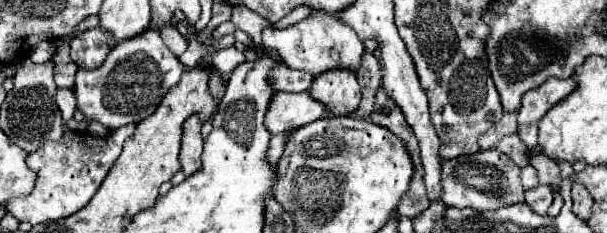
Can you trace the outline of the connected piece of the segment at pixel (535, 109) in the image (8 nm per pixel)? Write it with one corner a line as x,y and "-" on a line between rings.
549,78
539,88
527,92
521,100
519,108
519,138
527,144
527,148
537,146
537,122
539,118
559,100
563,100
567,94
571,94
571,88
575,88
573,78

